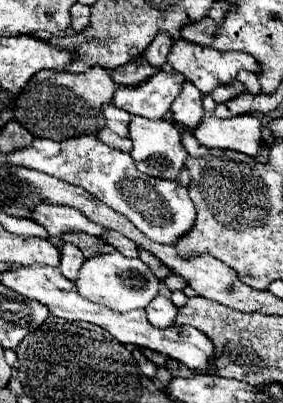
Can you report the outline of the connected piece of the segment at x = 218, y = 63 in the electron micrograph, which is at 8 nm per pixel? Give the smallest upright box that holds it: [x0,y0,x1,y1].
[167,38,259,94]

